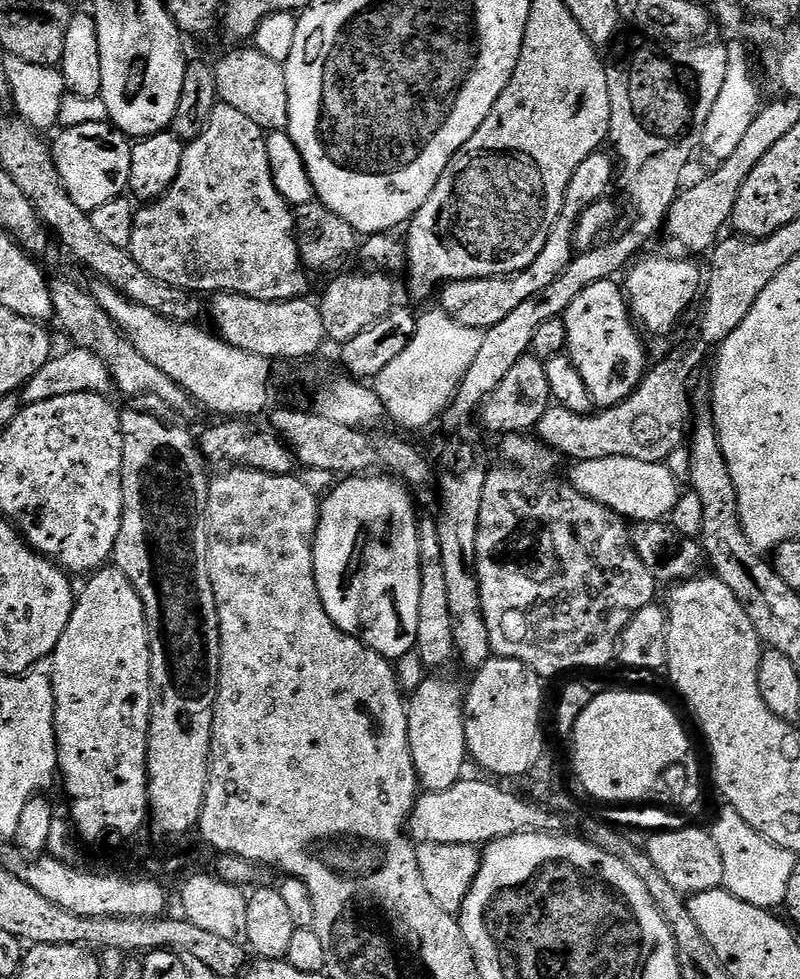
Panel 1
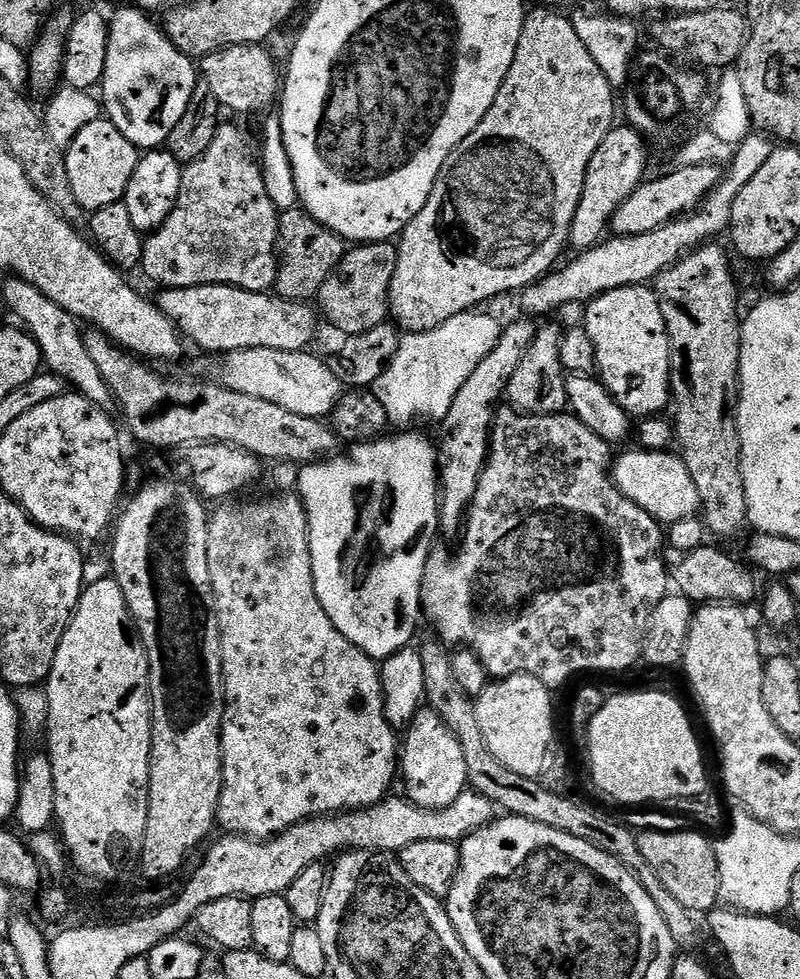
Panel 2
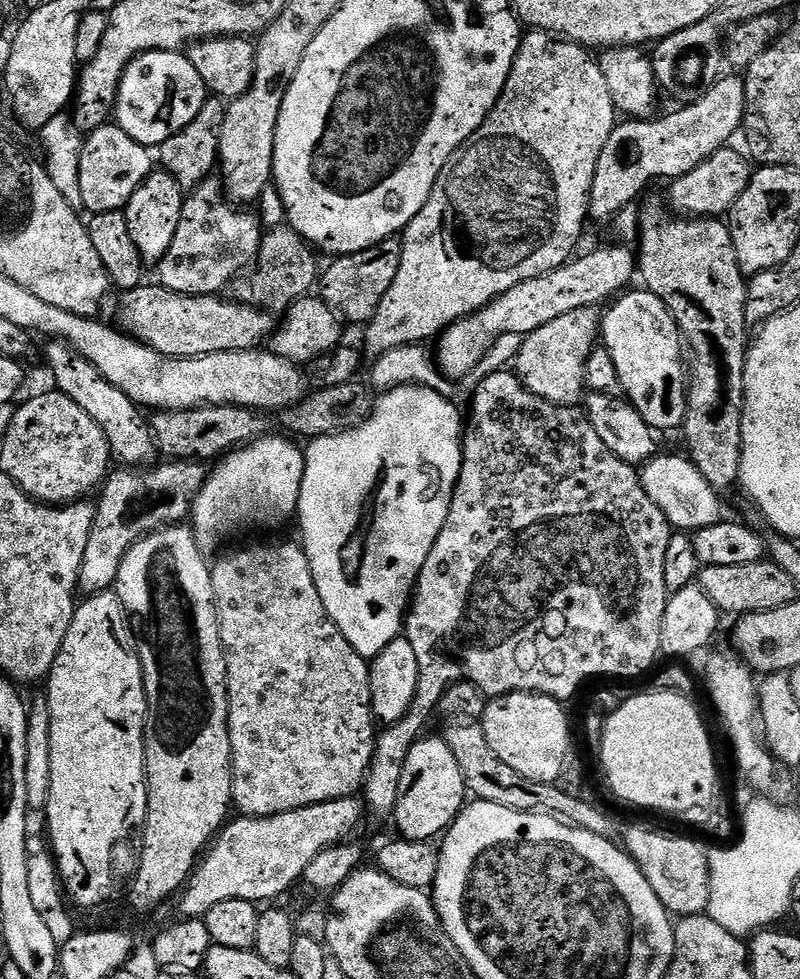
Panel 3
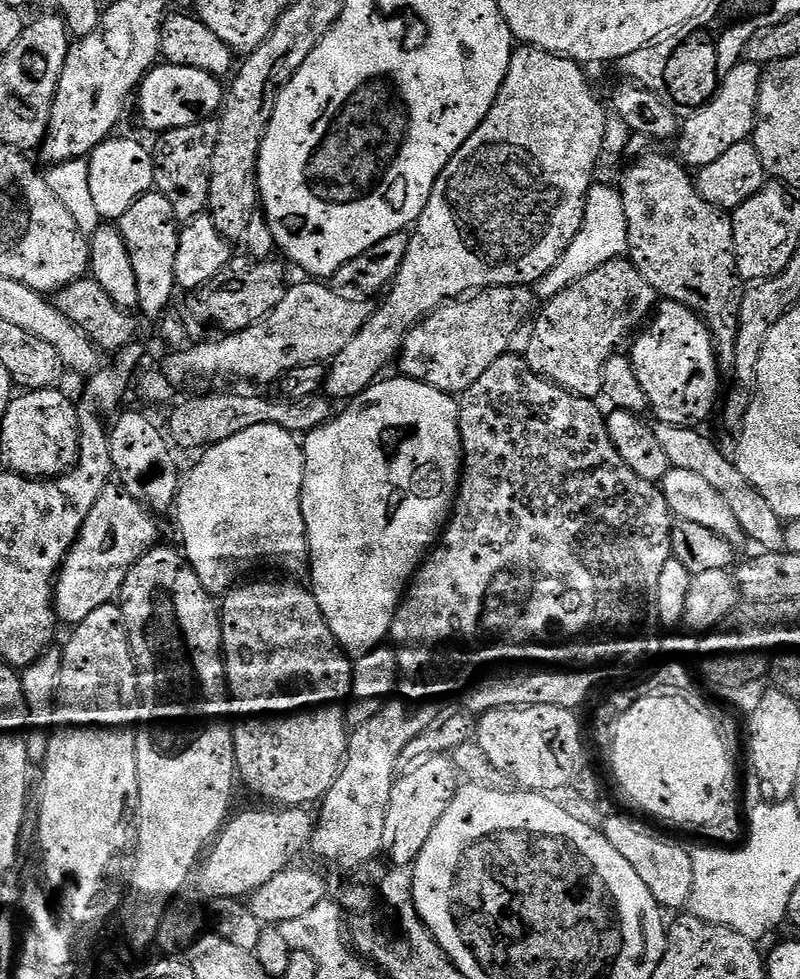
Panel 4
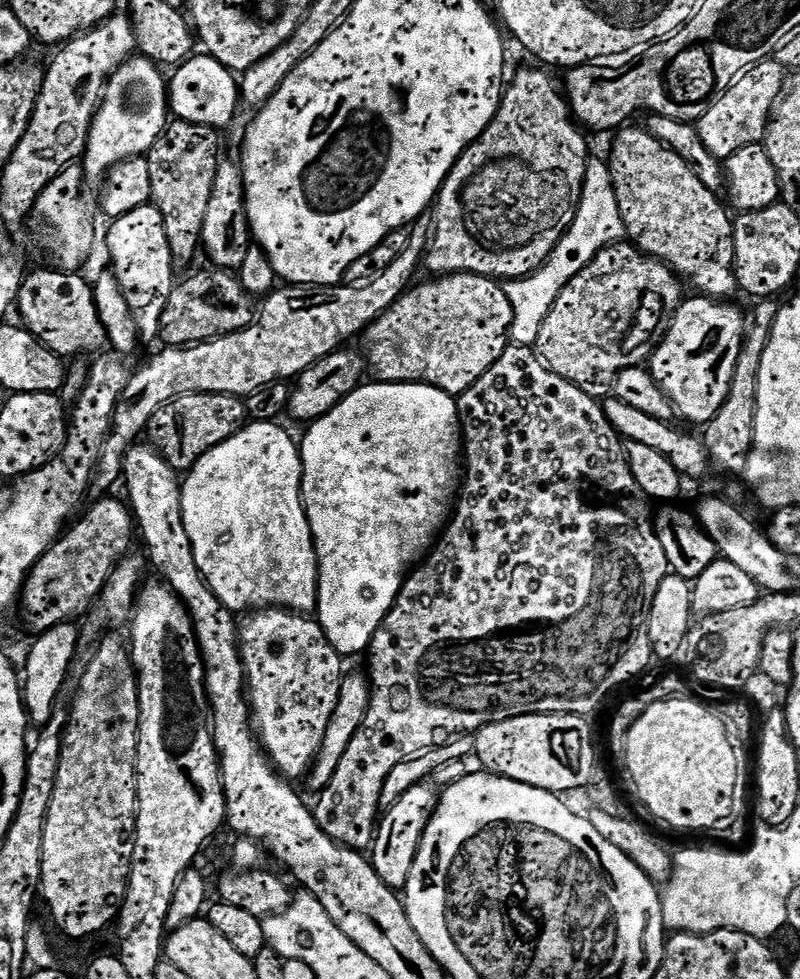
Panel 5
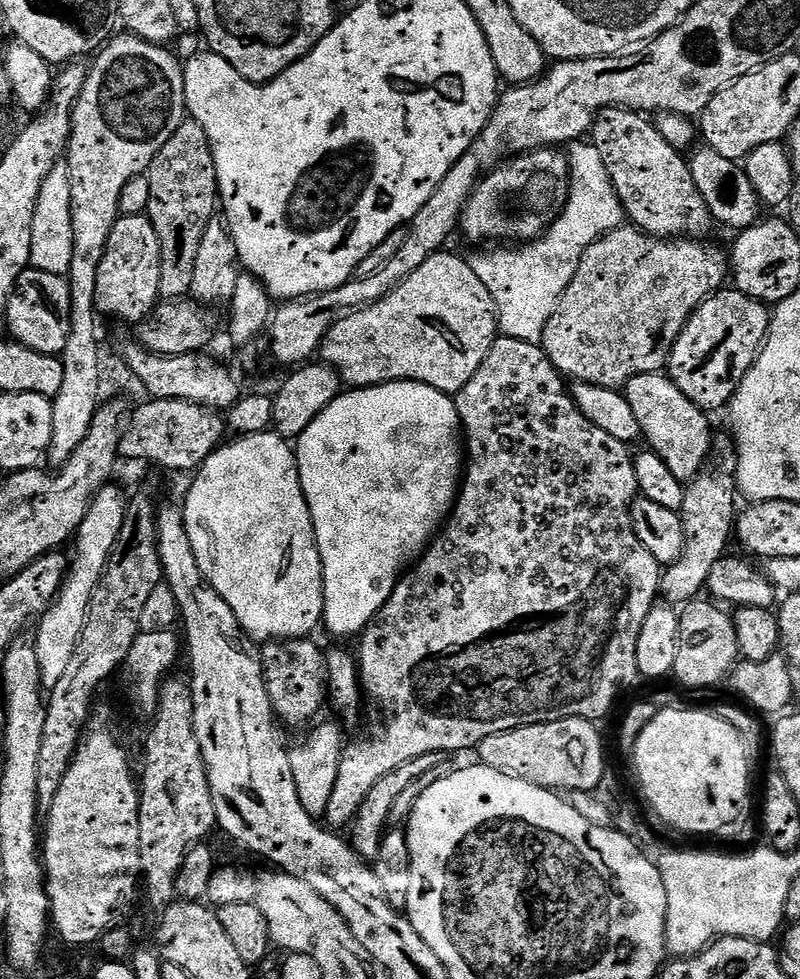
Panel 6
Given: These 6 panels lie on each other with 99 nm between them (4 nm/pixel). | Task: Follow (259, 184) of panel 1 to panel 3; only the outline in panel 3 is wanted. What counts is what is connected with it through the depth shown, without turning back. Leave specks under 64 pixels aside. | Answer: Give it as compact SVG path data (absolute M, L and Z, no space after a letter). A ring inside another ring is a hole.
M219 179L203 180L185 195L182 218L174 230L170 250L158 262L158 283L187 296L220 294L237 276L255 264L260 249L262 223L255 211L231 203Z

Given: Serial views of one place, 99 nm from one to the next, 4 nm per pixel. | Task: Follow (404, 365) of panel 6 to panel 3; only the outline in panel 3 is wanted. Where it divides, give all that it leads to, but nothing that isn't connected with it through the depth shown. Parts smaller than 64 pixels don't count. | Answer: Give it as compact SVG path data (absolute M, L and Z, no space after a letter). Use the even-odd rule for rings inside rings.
M616 242L613 248L596 248L585 256L577 255L561 268L514 286L497 300L491 300L485 308L479 308L472 316L449 325L439 334L440 345L436 352L434 350L434 360L440 372L452 382L463 376L471 377L500 335L520 334L526 337L546 326L546 322L554 322L554 318L562 318L562 314L570 314L570 310L598 306L602 300L615 297L631 285L628 283L638 272L637 253L628 248L631 247Z

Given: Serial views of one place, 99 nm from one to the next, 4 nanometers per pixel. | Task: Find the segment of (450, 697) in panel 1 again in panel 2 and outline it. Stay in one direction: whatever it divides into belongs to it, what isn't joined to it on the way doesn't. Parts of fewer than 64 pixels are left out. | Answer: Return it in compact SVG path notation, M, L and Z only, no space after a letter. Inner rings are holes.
M435 710L417 712L411 724L407 725L402 736L402 755L398 760L398 768L402 773L403 791L407 799L430 810L450 806L450 802L454 802L458 794L469 787L462 746L458 746L458 738L454 738L450 726Z

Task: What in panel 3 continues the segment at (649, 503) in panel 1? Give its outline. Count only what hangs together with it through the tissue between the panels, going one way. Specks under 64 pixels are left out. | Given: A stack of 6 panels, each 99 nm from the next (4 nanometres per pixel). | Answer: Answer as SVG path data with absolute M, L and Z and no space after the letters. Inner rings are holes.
M655 455L643 465L640 480L644 483L646 494L650 494L650 498L654 498L654 506L658 506L658 510L662 510L662 514L666 514L668 523L672 525L673 529L697 530L710 527L721 519L721 497L716 489L710 486L710 482L706 482L706 478L702 478L702 474L687 455Z

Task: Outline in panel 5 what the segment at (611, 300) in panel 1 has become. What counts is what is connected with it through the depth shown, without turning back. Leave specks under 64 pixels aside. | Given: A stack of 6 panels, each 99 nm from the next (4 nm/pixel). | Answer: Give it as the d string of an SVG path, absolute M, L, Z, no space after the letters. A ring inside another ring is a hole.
M692 294L681 300L664 333L663 342L653 352L650 361L654 382L658 382L658 386L667 394L673 409L679 415L681 412L690 423L699 426L708 425L726 402L726 394L730 394L730 382L734 382L734 366L738 366L738 354L742 354L746 316L728 303L732 302L721 302L703 294Z

